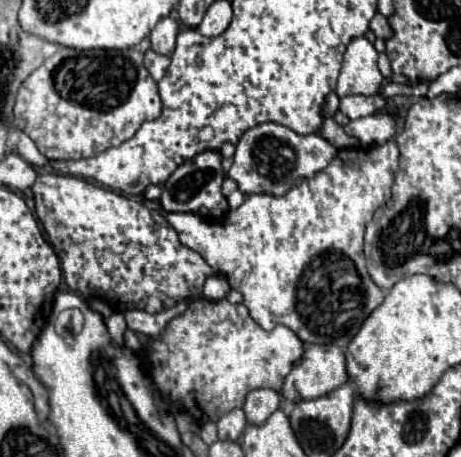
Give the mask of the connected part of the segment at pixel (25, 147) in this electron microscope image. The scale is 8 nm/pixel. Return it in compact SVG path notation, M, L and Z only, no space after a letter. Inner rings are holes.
M21 133L21 135L19 135L17 153L19 153L25 161L29 161L31 165L37 165L37 167L43 167L43 165L47 165L47 163L49 163L49 161L47 161L39 151L37 151L35 143L33 143L25 133Z

